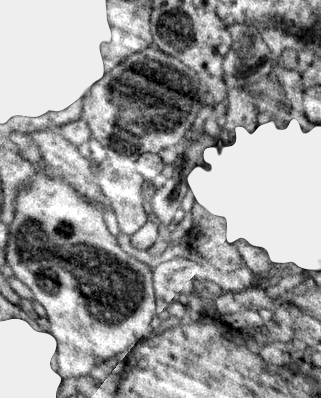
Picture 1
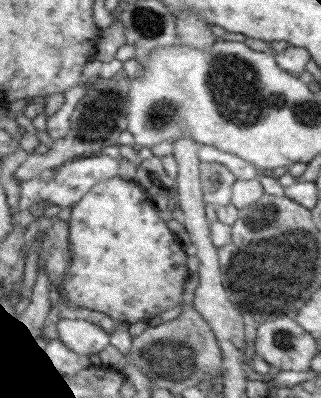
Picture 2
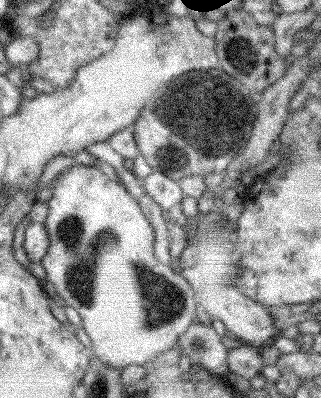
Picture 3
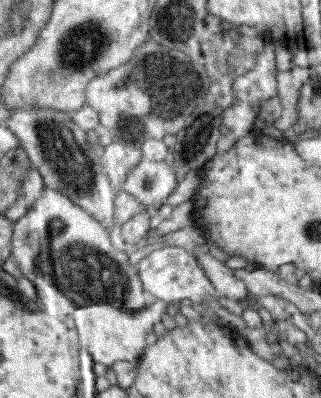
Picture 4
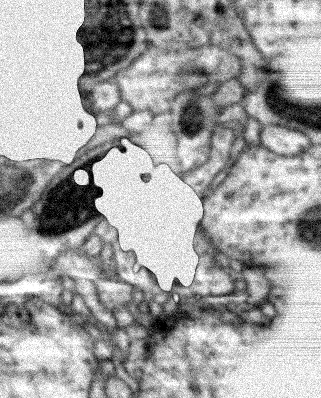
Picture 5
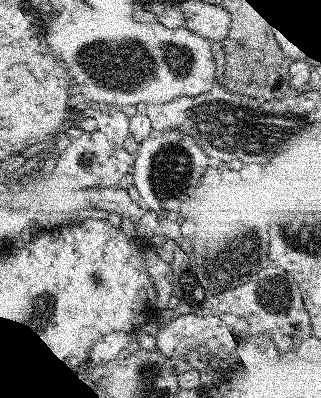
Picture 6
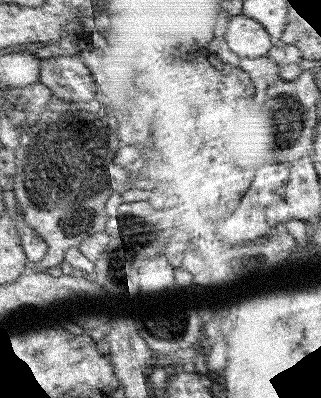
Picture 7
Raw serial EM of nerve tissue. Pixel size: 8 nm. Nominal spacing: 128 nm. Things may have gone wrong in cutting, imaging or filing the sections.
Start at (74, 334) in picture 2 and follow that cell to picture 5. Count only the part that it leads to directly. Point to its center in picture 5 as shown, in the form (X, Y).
(285, 141)

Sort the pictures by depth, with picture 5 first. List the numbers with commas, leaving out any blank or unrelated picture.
5, 6, 4, 1, 3, 2, 7

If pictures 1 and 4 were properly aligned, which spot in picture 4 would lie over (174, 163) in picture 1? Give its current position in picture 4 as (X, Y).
(172, 154)

